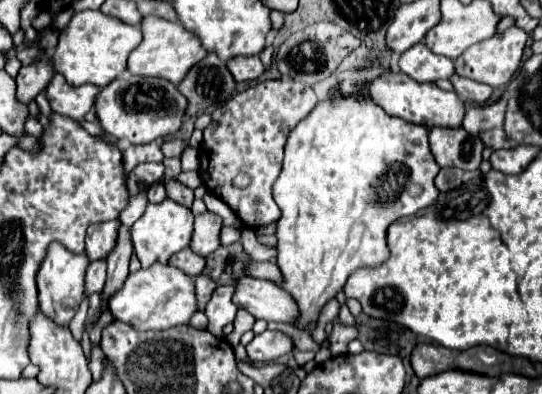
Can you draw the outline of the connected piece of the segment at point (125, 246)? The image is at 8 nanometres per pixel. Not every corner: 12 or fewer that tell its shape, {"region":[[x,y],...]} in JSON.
{"region":[[119,226],[119,244],[107,256],[105,298],[117,292],[133,254],[129,226]]}

